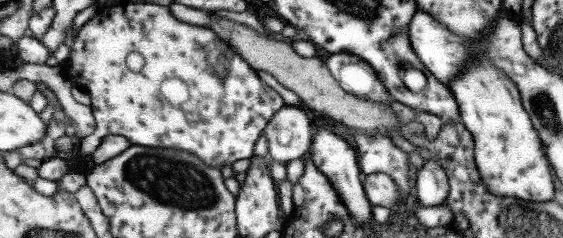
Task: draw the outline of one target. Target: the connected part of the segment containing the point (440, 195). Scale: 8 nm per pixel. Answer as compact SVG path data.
M430 160L418 172L416 192L422 206L440 206L450 198L450 178L438 162Z

